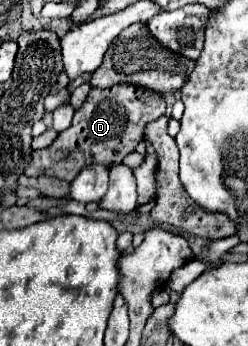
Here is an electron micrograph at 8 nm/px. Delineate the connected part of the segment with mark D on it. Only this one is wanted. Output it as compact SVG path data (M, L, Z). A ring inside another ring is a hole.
M116 84L112 88L92 88L86 102L82 104L82 108L74 114L74 122L68 130L60 132L58 138L54 140L52 146L44 148L44 150L36 150L32 154L32 162L26 168L26 176L54 176L60 180L68 180L72 182L72 178L76 178L76 174L80 172L80 168L86 168L88 164L102 164L106 168L110 168L112 164L120 164L122 158L130 152L134 152L136 144L142 140L144 134L144 126L156 118L160 118L166 110L166 102L160 96L160 92L148 92L146 88L136 88L136 84Z

